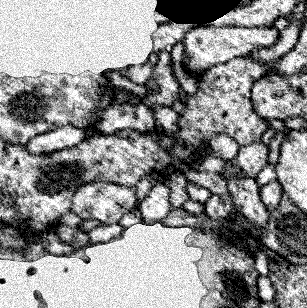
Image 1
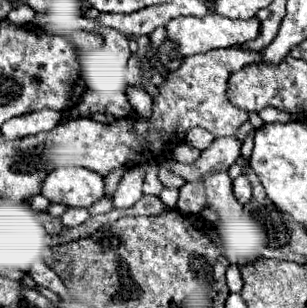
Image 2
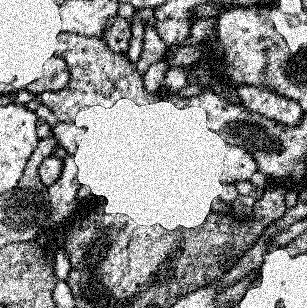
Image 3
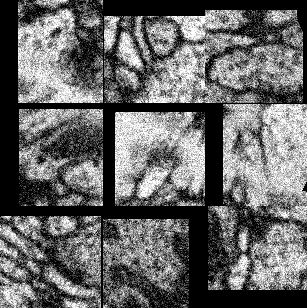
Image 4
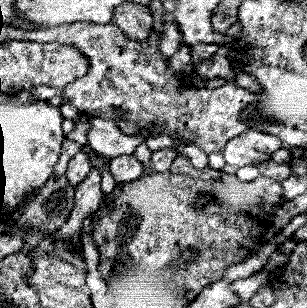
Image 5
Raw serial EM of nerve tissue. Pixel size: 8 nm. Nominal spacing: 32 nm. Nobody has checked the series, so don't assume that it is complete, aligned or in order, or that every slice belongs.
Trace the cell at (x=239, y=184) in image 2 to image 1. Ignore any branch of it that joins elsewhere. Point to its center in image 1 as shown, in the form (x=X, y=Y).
(x=271, y=194)

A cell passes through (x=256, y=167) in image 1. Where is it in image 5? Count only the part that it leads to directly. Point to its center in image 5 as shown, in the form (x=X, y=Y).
(x=106, y=141)

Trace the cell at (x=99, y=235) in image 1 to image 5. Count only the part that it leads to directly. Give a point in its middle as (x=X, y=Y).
(x=246, y=174)

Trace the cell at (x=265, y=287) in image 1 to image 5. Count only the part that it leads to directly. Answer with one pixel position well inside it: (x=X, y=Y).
(x=88, y=248)

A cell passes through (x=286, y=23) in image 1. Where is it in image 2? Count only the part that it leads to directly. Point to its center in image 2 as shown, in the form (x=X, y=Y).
(x=271, y=17)

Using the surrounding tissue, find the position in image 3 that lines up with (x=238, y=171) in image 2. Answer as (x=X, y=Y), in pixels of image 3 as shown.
(x=52, y=151)

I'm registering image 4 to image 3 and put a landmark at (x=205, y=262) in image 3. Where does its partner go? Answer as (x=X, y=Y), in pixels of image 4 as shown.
(x=94, y=269)

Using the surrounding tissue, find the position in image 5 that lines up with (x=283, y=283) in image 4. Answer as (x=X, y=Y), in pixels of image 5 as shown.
(x=56, y=303)

